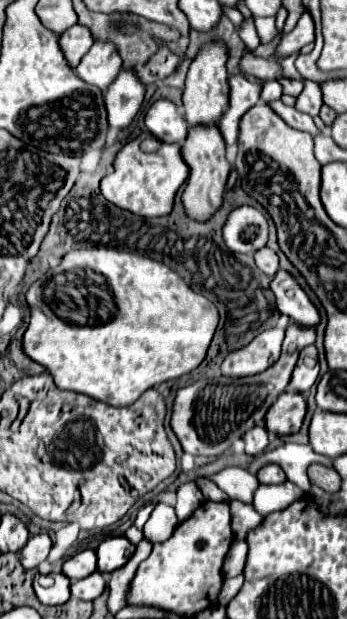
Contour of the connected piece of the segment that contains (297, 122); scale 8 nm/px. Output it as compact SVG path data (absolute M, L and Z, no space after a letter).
M282 100L268 102L268 106L270 106L288 126L292 126L292 128L296 128L296 130L304 130L304 132L308 132L308 134L312 134L312 136L320 134L320 130L314 126L314 122L312 122L312 118L310 118L308 114L302 114L302 112L298 112L296 108L290 108L290 106L282 104Z

